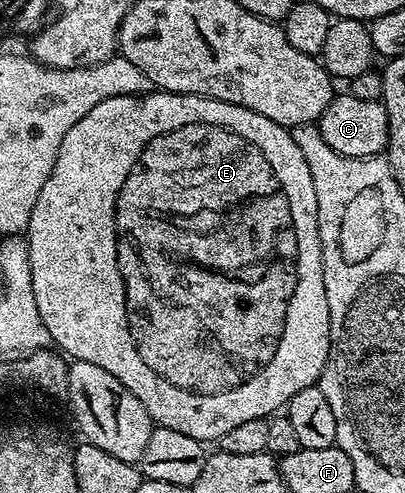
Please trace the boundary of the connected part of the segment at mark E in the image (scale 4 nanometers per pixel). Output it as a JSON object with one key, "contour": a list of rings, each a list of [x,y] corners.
{"contour":[[[166,92],[101,100],[97,108],[89,108],[89,113],[65,132],[53,172],[49,172],[49,180],[45,180],[45,188],[33,204],[25,237],[33,272],[33,300],[37,300],[37,312],[49,328],[52,343],[68,359],[97,364],[97,368],[105,368],[121,380],[145,404],[145,412],[149,412],[155,426],[173,428],[173,432],[193,436],[204,444],[214,443],[245,420],[270,419],[301,388],[316,385],[323,374],[331,347],[331,325],[313,176],[305,156],[301,156],[296,135],[249,108],[196,94]]]}

